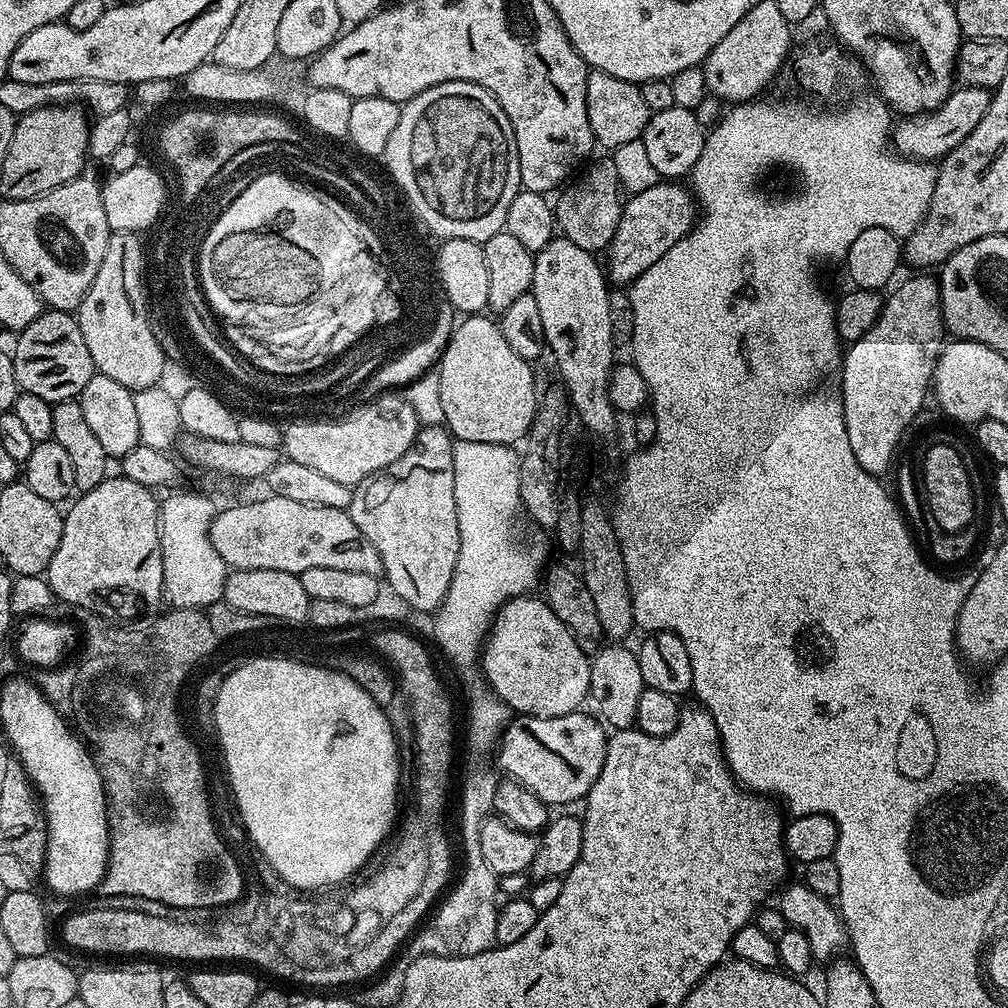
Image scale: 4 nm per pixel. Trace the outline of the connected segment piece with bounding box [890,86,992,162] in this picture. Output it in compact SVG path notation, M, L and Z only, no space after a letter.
M956 86L953 87L950 95L932 111L923 113L919 116L904 116L903 119L893 127L890 137L890 144L899 155L908 157L909 160L927 160L929 162L939 161L947 156L958 142L982 122L982 114L992 101L992 93L987 88L978 86Z

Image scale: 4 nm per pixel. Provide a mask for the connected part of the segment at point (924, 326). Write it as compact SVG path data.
M912 274L892 293L887 293L884 309L874 322L874 326L862 338L851 341L842 356L840 372L840 392L838 399L844 405L846 434L850 438L850 450L858 458L858 466L872 476L883 477L888 467L893 467L896 447L908 427L916 423L916 416L926 408L924 399L929 399L932 388L932 374L936 369L936 359L940 357L942 341L946 336L944 315L940 309L940 282L932 274Z

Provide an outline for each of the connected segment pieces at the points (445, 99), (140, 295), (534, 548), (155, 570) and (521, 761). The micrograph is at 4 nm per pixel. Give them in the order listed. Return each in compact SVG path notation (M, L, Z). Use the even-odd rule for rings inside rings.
M442 82L422 90L414 98L403 101L398 126L390 134L390 142L382 157L399 191L411 197L411 205L423 213L427 224L444 233L444 240L483 242L505 231L506 210L522 191L518 146L506 110L474 82Z
M113 231L102 266L98 266L98 274L94 274L94 282L90 282L86 298L82 298L80 307L74 313L82 338L86 338L86 347L90 349L96 372L106 378L114 378L114 382L122 382L122 386L134 394L159 385L166 364L163 348L149 320L146 271L140 256L143 249L137 247L137 241L134 232Z
M456 440L452 446L454 458L454 502L458 514L458 538L460 553L454 566L454 578L450 578L450 590L434 613L436 640L440 648L460 668L468 668L479 661L492 621L500 607L516 596L531 593L542 576L545 567L544 548L540 544L516 541L516 519L522 516L519 498L519 464L521 453L510 444L490 442L466 442Z
M122 474L109 475L94 490L77 495L71 501L72 509L63 513L62 542L58 542L46 573L53 597L92 610L96 592L100 596L112 592L113 606L128 620L160 604L164 594L159 549L161 501L156 496L153 489Z
M587 711L571 712L570 714L562 714L561 716L521 716L509 719L498 745L498 756L500 752L500 768L504 771L503 775L510 780L516 780L519 784L526 786L534 794L538 794L538 798L543 804L555 806L555 804L572 804L583 801L587 797L590 786L594 786L594 782L598 778L598 774L602 770L602 762L606 758L606 750L608 749L609 733L606 731L605 725L601 723L595 715L587 716Z

